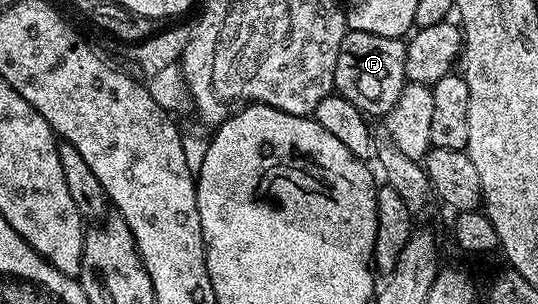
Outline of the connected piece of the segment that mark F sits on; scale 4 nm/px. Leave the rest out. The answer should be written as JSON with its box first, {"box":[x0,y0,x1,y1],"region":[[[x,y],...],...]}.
{"box":[334,31,407,118],"region":[[[349,31],[344,34],[338,63],[334,67],[334,89],[369,118],[383,118],[392,111],[406,84],[407,44],[398,37],[370,35],[366,31]]]}

